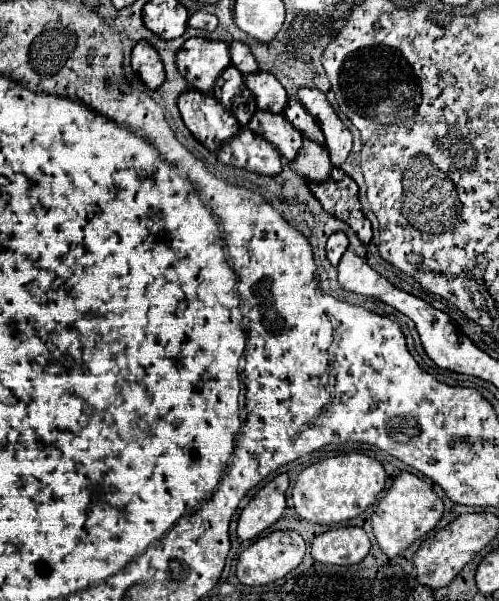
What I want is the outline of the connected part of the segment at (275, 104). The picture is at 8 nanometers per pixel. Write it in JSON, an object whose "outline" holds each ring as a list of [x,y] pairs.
{"outline":[[[263,71],[251,73],[245,77],[245,83],[247,83],[247,89],[255,95],[259,109],[283,113],[289,97],[283,91],[283,85],[271,73],[263,73]]]}

